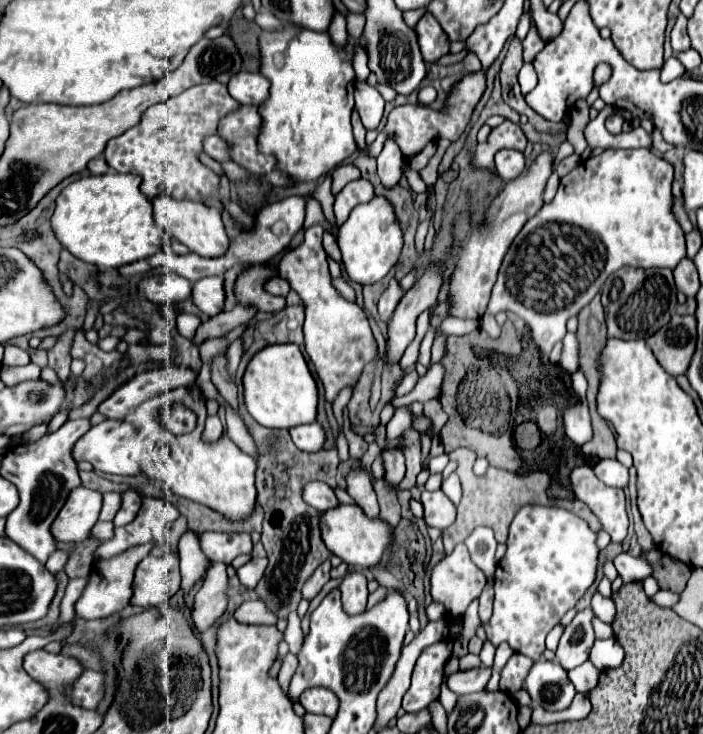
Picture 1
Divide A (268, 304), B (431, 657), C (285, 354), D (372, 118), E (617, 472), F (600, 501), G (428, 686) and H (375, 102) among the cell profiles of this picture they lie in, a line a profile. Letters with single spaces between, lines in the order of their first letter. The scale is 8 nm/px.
A
B G
C
D H
E
F

